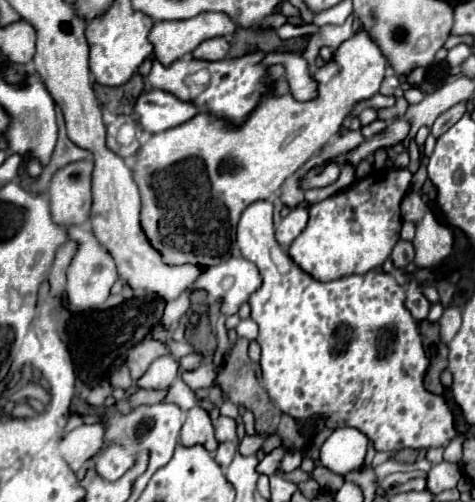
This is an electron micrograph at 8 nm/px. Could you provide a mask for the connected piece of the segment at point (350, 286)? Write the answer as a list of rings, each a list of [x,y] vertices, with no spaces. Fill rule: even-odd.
[[[254,201],[252,205],[248,205],[248,209],[244,209],[238,229],[236,229],[236,241],[238,247],[242,251],[242,257],[252,261],[262,275],[262,285],[260,289],[256,289],[256,293],[252,293],[252,297],[248,299],[250,307],[252,307],[252,319],[258,323],[260,333],[258,333],[258,343],[262,347],[262,357],[260,357],[260,367],[262,367],[262,381],[266,385],[266,391],[270,395],[270,399],[274,401],[274,405],[288,413],[294,419],[306,419],[312,415],[324,415],[326,417],[326,427],[356,427],[360,429],[376,447],[376,451],[400,451],[400,449],[430,449],[430,447],[446,447],[454,437],[458,437],[458,431],[454,427],[454,413],[448,405],[448,399],[444,395],[436,395],[436,393],[428,393],[428,389],[424,389],[424,373],[428,373],[428,357],[422,345],[422,335],[418,329],[416,319],[412,317],[412,313],[406,309],[406,295],[402,291],[402,287],[396,283],[396,279],[390,273],[384,271],[368,271],[364,275],[346,275],[328,283],[316,281],[312,279],[306,271],[302,271],[296,265],[296,271],[290,271],[288,275],[278,273],[278,267],[274,265],[272,257],[270,257],[270,249],[278,245],[276,237],[274,237],[274,221],[272,221],[272,203],[270,201]]]

